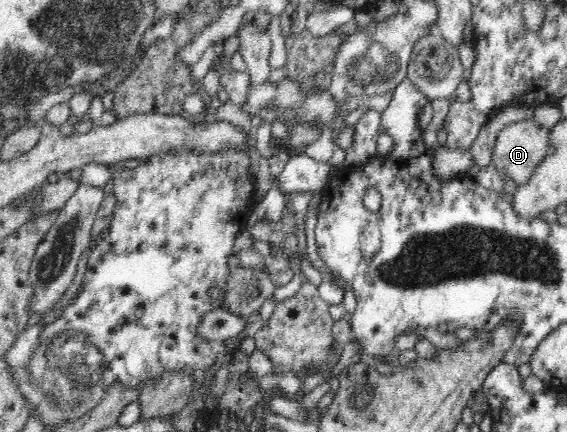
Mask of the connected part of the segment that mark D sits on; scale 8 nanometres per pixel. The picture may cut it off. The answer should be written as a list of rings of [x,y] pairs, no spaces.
[[[530,119],[511,123],[498,132],[491,161],[503,181],[509,181],[513,186],[518,187],[530,180],[550,151],[550,131],[550,128],[541,127]]]

